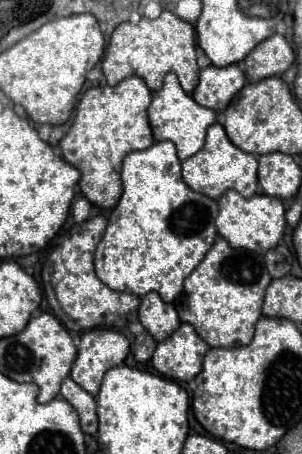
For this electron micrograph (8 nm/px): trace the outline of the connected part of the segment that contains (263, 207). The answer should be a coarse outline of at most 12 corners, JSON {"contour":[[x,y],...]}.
{"contour":[[219,199],[217,231],[231,247],[265,253],[286,229],[281,199]]}

